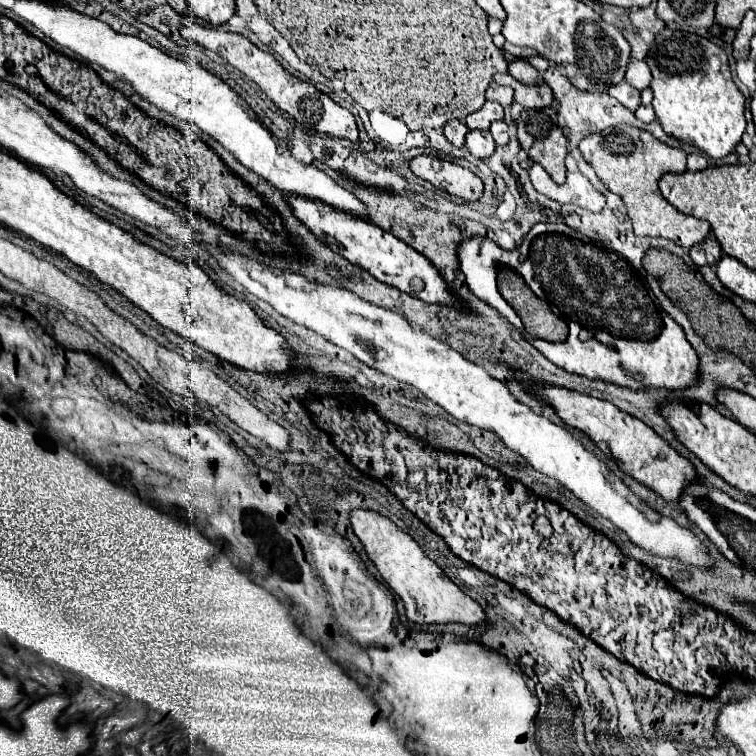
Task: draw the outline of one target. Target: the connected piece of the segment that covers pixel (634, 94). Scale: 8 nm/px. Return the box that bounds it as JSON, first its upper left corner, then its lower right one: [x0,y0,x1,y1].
[607,80,641,112]

